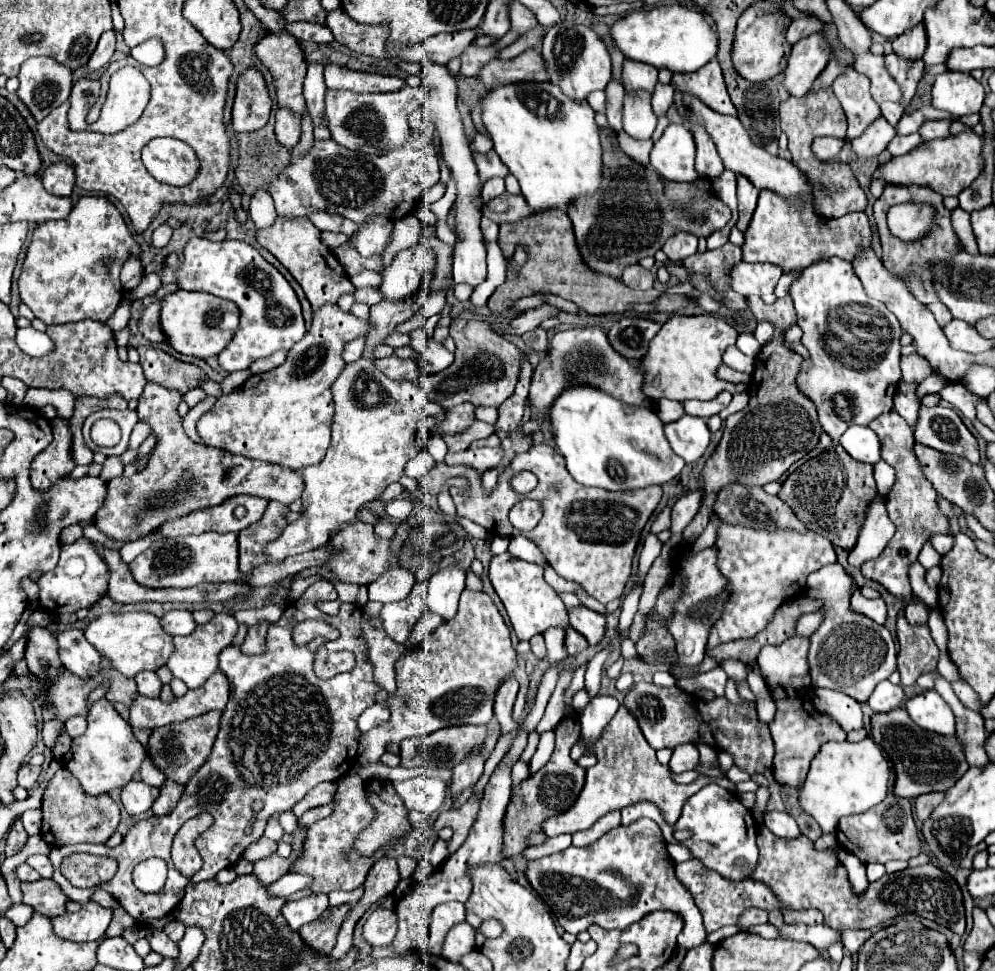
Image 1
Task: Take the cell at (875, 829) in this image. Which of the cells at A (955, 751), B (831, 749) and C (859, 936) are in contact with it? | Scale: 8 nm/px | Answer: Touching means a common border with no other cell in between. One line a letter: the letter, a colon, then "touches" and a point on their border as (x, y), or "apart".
A: touches (900, 796)
B: touches (861, 811)
C: apart

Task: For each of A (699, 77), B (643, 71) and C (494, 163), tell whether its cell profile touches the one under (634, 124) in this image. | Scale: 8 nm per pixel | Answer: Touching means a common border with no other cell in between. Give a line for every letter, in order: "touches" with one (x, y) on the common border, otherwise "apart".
A: apart
B: touches (639, 94)
C: apart

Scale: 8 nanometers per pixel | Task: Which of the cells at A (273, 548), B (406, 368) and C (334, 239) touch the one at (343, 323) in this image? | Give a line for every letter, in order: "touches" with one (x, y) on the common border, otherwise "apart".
A: touches (330, 424)
B: apart
C: apart

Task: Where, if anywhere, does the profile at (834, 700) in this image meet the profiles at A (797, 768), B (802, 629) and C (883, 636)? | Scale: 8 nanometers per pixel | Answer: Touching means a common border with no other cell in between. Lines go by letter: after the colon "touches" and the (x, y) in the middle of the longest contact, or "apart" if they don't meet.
A: touches (825, 713)
B: apart
C: touches (838, 691)

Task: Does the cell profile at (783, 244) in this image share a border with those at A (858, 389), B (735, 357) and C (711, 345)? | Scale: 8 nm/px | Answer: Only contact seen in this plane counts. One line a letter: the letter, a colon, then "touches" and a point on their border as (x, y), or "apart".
A: touches (828, 258)
B: apart
C: apart

